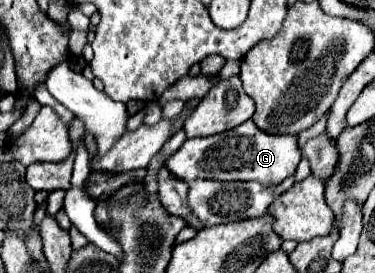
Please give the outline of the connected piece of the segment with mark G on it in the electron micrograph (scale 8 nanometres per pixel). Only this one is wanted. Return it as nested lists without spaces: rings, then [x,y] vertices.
[[[247,120],[229,132],[207,138],[185,140],[183,146],[165,160],[165,168],[179,180],[191,184],[195,178],[205,180],[259,180],[279,184],[287,176],[295,174],[295,168],[301,160],[301,150],[297,146],[297,136],[271,136]]]

